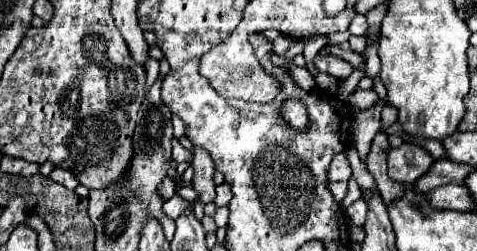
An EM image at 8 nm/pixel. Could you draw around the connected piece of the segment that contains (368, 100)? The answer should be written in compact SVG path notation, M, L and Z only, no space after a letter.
M356 89L356 91L348 97L348 103L350 103L354 109L368 109L368 107L372 107L376 101L378 101L378 95L376 95L372 89L370 89L370 91Z

